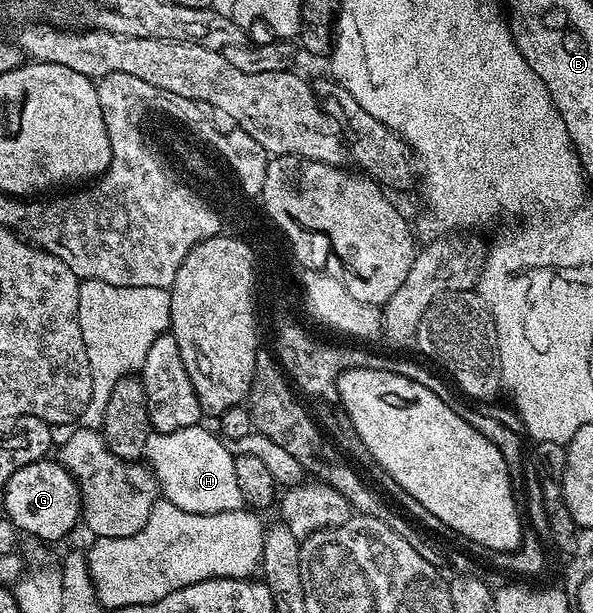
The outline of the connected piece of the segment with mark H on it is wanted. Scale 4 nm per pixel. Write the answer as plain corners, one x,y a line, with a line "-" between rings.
202,424
163,434
152,430
147,437
144,458
157,479
160,494
191,513
238,511
243,506
242,494
236,484
235,457
228,446

